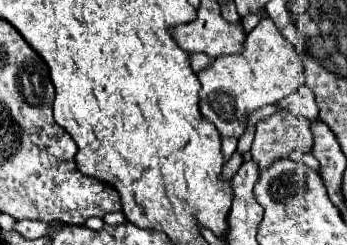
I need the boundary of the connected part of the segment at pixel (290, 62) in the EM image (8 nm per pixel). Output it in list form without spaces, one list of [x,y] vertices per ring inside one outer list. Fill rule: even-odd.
[[[264,17],[256,25],[256,29],[246,37],[244,49],[240,53],[216,57],[210,67],[198,71],[198,79],[202,83],[202,89],[200,89],[200,113],[202,113],[202,117],[206,121],[214,123],[222,137],[234,137],[234,139],[240,139],[240,135],[246,131],[248,117],[256,109],[260,109],[264,105],[270,105],[270,103],[278,103],[280,99],[288,97],[290,93],[298,91],[300,87],[307,87],[302,83],[300,63],[296,61],[296,49],[294,49],[294,45],[288,39],[282,37],[282,33],[274,25],[274,21],[268,19],[268,17]]]

